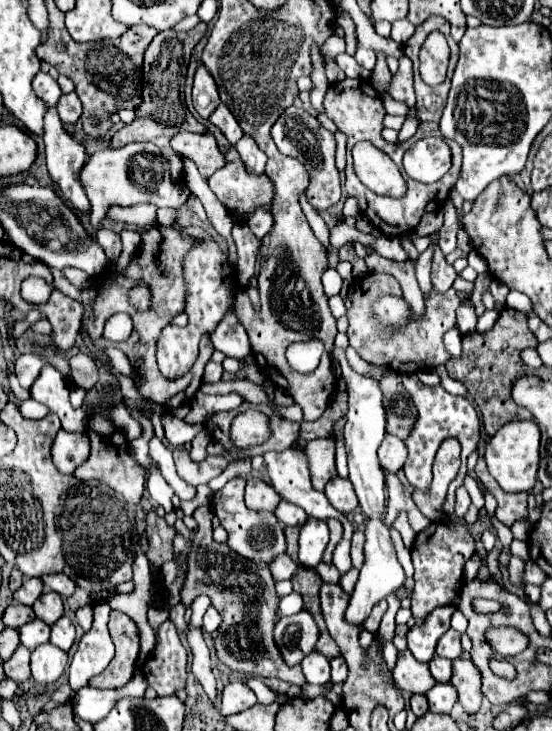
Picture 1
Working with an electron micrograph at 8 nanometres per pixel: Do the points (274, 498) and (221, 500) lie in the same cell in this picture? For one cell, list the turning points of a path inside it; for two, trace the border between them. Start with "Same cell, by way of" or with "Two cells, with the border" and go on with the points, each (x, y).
Two cells, with the border (247, 478), (244, 495), (246, 507), (248, 509), (256, 511), (266, 510), (274, 512)

